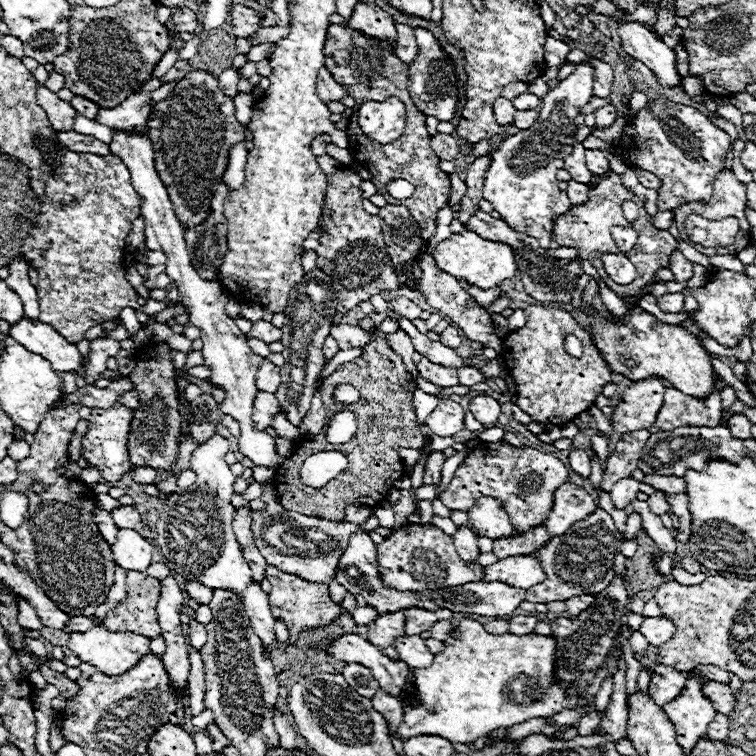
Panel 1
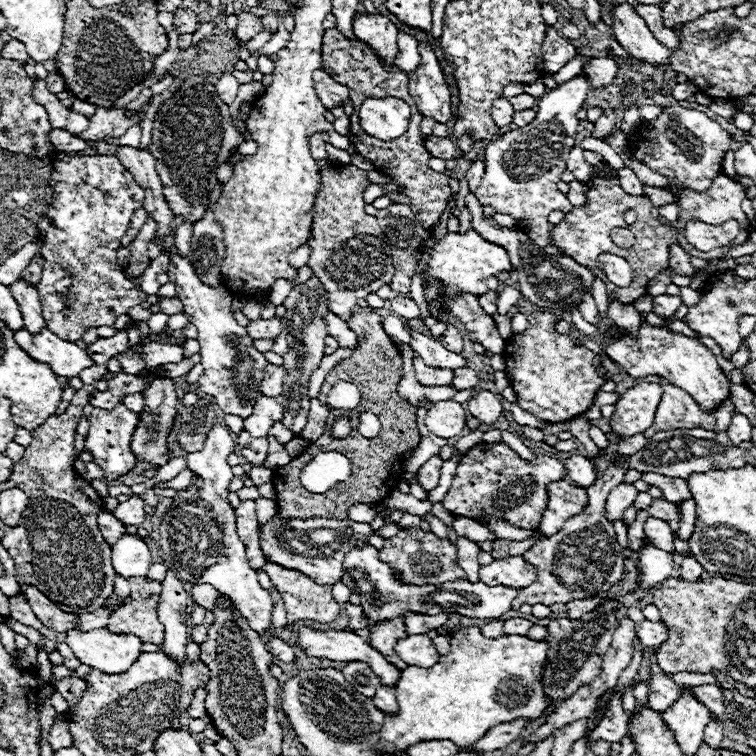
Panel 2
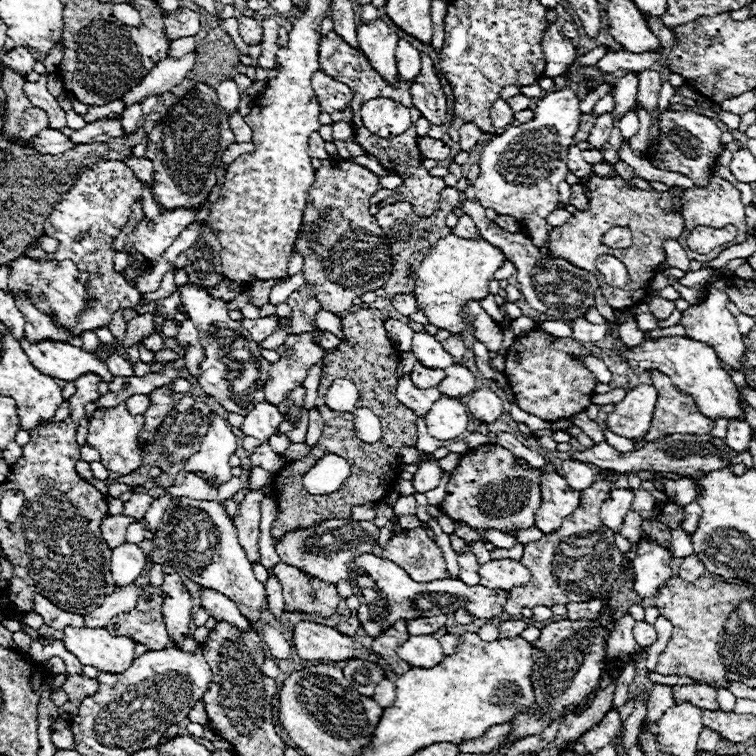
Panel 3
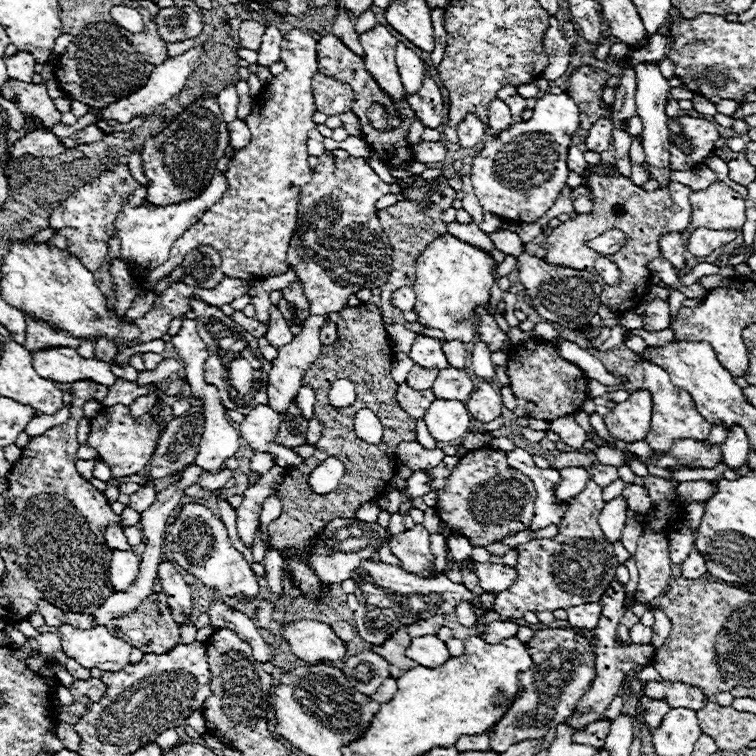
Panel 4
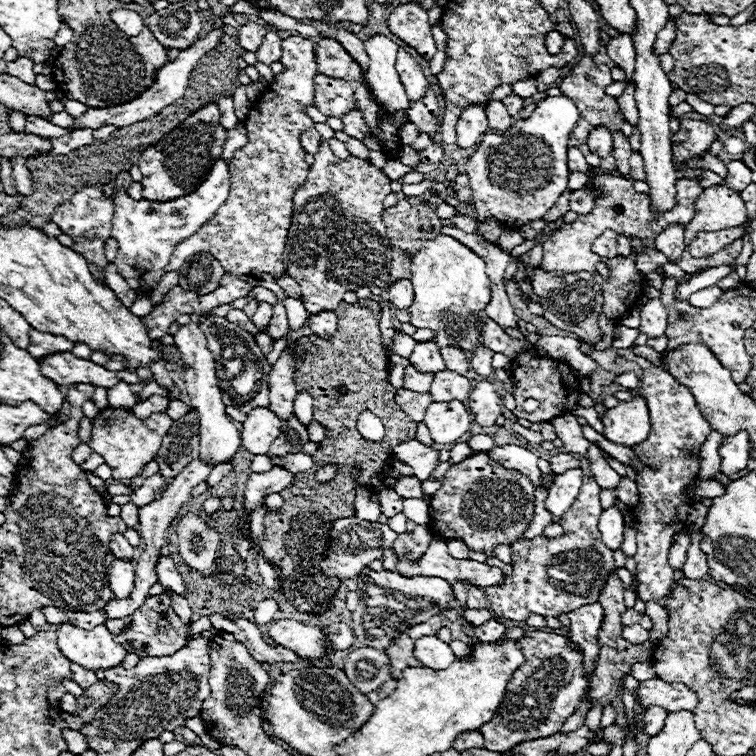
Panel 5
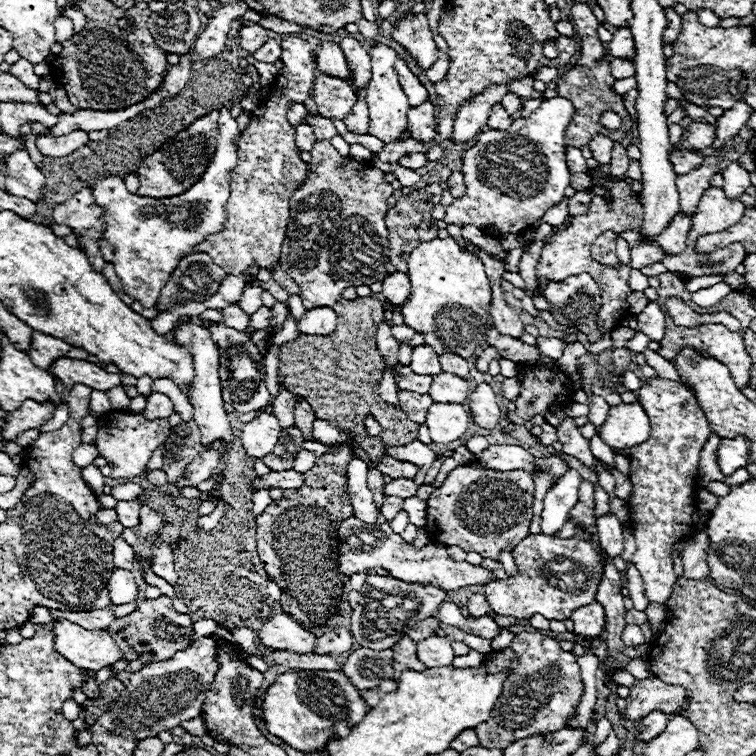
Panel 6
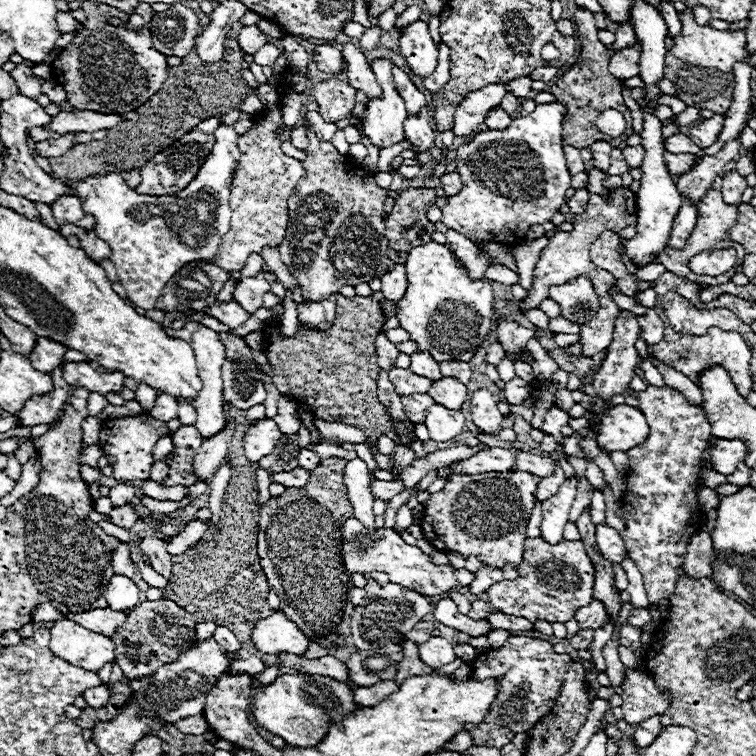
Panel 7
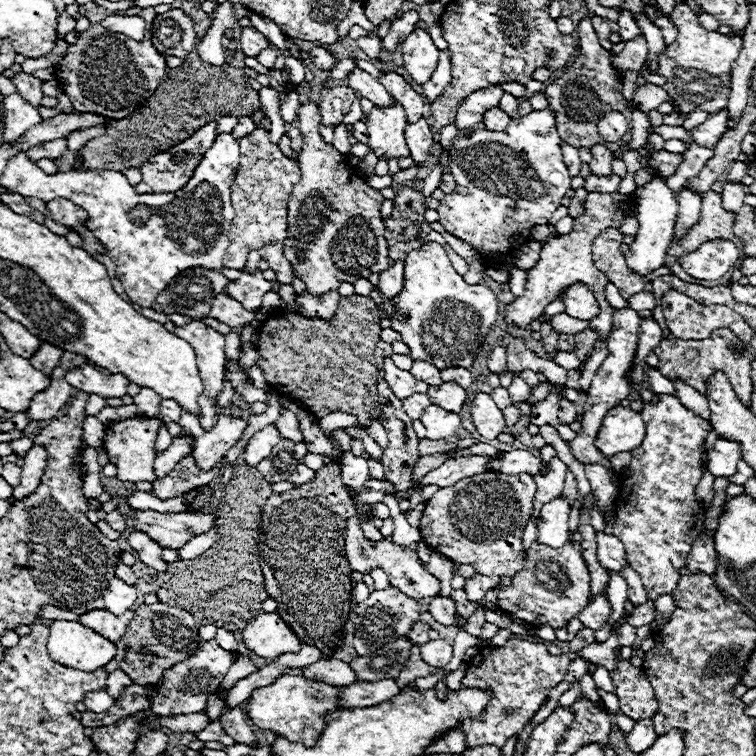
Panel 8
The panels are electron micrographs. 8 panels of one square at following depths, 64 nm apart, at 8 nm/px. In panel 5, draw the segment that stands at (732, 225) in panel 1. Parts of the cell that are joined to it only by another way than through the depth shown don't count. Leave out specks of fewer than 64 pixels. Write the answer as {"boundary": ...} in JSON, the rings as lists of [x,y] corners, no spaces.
{"boundary":[[[730,228],[718,230],[718,232],[698,232],[696,238],[690,242],[688,250],[694,258],[706,258],[714,252],[718,252],[720,248],[728,246],[730,242],[734,242],[736,238],[742,238],[742,228]]]}

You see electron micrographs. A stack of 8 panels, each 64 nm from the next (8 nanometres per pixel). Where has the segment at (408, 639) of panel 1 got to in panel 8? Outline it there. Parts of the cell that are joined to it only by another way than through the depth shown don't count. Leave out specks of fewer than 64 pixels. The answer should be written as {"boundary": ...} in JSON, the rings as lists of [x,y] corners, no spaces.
{"boundary":[[[442,638],[428,640],[426,644],[420,646],[420,654],[422,654],[422,660],[428,666],[444,668],[452,660],[452,644],[446,642],[446,640],[442,640]]]}

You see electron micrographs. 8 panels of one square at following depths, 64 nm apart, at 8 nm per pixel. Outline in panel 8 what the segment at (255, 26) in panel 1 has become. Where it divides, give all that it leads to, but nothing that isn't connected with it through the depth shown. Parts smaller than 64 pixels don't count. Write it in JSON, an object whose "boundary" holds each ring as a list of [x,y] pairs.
{"boundary":[[[252,26],[242,28],[240,44],[242,44],[242,52],[246,56],[254,56],[254,58],[260,54],[260,50],[264,50],[264,48],[270,46],[270,42],[256,28],[252,28]]]}

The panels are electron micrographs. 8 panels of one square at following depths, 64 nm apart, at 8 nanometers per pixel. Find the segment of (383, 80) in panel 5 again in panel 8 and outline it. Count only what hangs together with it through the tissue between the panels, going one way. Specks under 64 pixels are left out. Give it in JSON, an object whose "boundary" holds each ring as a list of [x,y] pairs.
{"boundary":[[[394,102],[388,108],[378,108],[374,106],[368,112],[368,146],[372,148],[372,152],[376,152],[378,156],[410,156],[408,146],[406,146],[406,138],[404,138],[404,126],[406,126],[406,114],[404,108]]]}

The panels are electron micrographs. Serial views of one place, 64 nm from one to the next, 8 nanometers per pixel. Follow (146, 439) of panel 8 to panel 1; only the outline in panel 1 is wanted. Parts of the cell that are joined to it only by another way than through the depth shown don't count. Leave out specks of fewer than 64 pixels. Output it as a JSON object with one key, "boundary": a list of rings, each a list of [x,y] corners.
{"boundary":[[[114,402],[112,408],[102,410],[96,408],[90,412],[90,426],[88,432],[82,438],[82,458],[100,472],[102,480],[116,484],[118,480],[122,480],[124,474],[128,474],[132,470],[130,458],[128,458],[128,430],[130,430],[130,418],[132,418],[132,410],[122,406],[120,402]]]}

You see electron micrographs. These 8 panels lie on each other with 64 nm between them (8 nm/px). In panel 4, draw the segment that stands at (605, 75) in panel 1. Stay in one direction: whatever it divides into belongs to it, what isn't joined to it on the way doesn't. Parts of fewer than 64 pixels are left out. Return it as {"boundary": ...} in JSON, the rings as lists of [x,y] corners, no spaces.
{"boundary":[[[660,34],[652,36],[650,44],[644,50],[630,52],[630,56],[628,56],[630,66],[636,68],[638,64],[644,64],[644,62],[660,62],[662,58],[666,58],[666,44],[668,44],[668,38],[664,38]]]}

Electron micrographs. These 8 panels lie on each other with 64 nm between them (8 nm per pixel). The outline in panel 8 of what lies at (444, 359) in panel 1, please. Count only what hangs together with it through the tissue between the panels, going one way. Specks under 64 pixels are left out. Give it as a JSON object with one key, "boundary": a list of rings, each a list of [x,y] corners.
{"boundary":[[[414,360],[410,372],[412,372],[416,378],[422,378],[424,382],[428,382],[430,386],[438,386],[438,382],[442,382],[442,380],[440,380],[440,370],[438,370],[434,364],[426,362],[426,360]]]}

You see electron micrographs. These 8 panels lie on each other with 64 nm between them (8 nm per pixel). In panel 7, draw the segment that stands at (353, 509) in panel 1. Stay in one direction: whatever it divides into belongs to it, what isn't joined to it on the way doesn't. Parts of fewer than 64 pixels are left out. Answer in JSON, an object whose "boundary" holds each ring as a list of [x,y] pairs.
{"boundary":[[[348,460],[344,468],[344,484],[348,488],[348,498],[354,508],[354,518],[358,518],[366,528],[375,528],[372,492],[370,492],[370,476],[368,466],[360,460]]]}

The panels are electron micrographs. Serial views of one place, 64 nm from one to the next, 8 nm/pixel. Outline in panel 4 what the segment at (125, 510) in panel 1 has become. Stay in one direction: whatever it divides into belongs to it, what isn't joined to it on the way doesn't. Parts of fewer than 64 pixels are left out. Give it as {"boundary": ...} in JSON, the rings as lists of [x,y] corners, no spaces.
{"boundary":[[[150,482],[150,484],[146,484],[144,488],[140,488],[136,494],[130,496],[130,504],[128,504],[128,506],[130,506],[132,510],[136,510],[138,514],[142,514],[154,500],[156,500],[154,482]]]}

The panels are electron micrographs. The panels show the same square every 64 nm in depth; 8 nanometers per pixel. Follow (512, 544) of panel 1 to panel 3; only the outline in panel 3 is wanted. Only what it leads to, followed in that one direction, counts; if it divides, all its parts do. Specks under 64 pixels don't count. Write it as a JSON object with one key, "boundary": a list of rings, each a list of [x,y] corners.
{"boundary":[[[516,544],[512,548],[494,548],[490,554],[494,560],[498,558],[512,558],[512,560],[520,560],[522,558],[522,552],[524,552],[524,546],[522,544]]]}

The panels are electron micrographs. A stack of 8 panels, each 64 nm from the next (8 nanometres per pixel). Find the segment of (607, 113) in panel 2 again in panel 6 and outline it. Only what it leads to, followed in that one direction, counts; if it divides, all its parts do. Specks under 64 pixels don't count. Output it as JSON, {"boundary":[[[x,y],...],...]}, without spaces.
{"boundary":[[[596,134],[592,140],[590,140],[590,150],[592,150],[592,156],[600,162],[600,164],[608,164],[610,162],[610,152],[612,152],[612,146],[614,146],[614,140],[610,140],[608,136],[604,134]]]}

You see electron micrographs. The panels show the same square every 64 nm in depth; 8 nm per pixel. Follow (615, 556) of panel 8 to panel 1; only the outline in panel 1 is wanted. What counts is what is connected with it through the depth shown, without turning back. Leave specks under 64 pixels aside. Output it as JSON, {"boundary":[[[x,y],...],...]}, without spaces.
{"boundary":[[[622,478],[614,484],[614,488],[610,490],[610,498],[614,502],[616,508],[626,508],[634,498],[636,498],[636,492],[640,488],[640,480],[636,478]]]}

